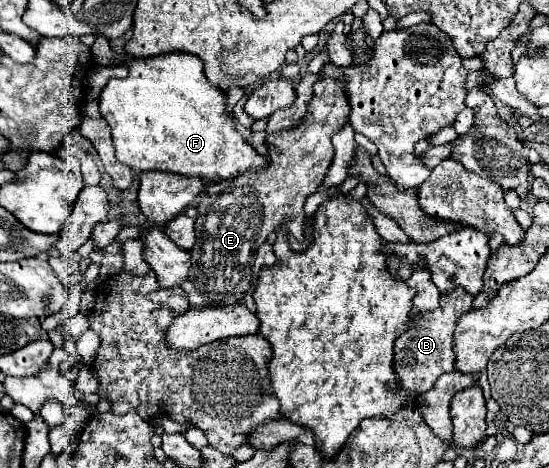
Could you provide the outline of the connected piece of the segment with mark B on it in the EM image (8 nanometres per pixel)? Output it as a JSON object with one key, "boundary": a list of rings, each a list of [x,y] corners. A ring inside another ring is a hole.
{"boundary":[[[453,289],[441,295],[441,305],[431,311],[415,317],[409,323],[409,329],[395,341],[395,373],[401,379],[401,387],[407,389],[407,405],[413,407],[417,399],[433,387],[439,375],[453,371],[455,353],[453,353],[453,331],[457,327],[457,319],[471,309],[473,295],[465,289]]]}

